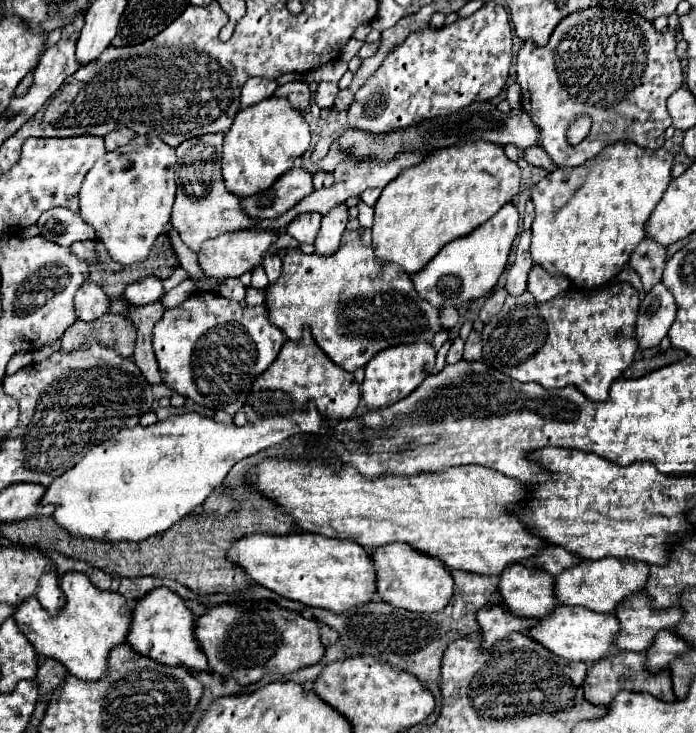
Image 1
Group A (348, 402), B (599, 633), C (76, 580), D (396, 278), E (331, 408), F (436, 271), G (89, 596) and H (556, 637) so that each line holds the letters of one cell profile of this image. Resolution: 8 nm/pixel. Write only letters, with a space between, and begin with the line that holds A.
A E
B H
C G
D
F

